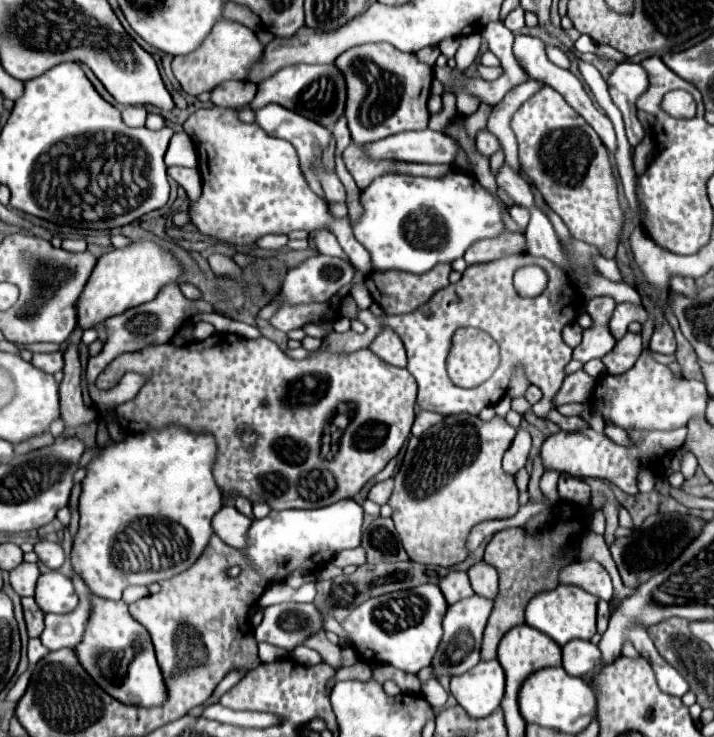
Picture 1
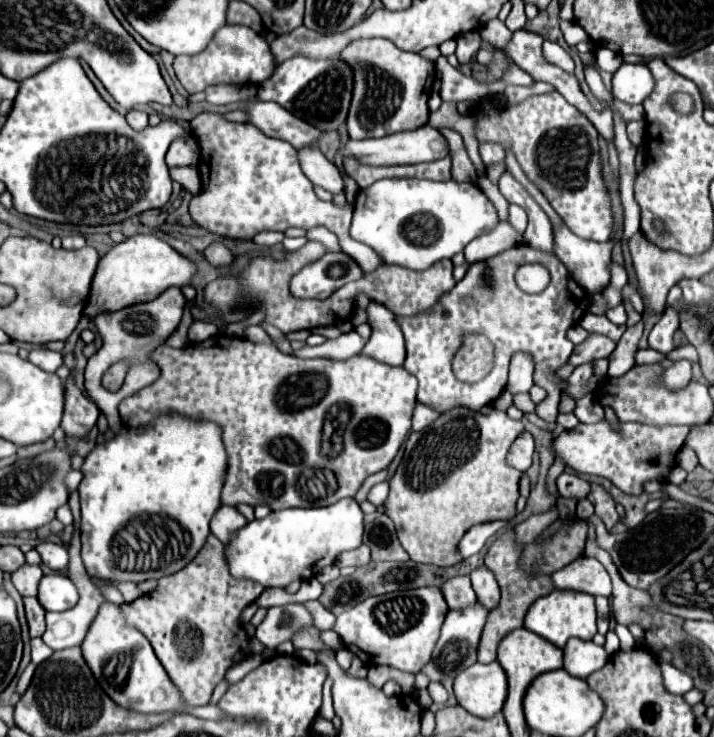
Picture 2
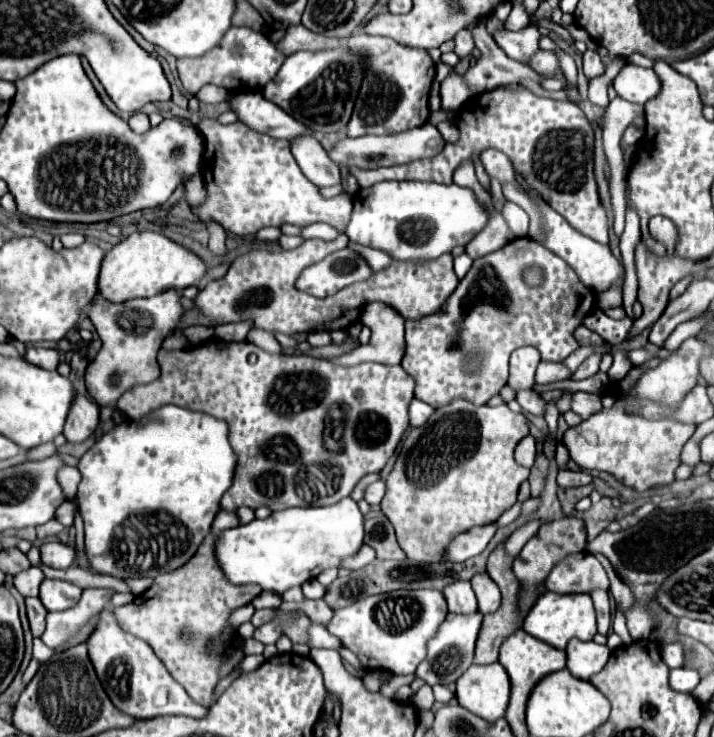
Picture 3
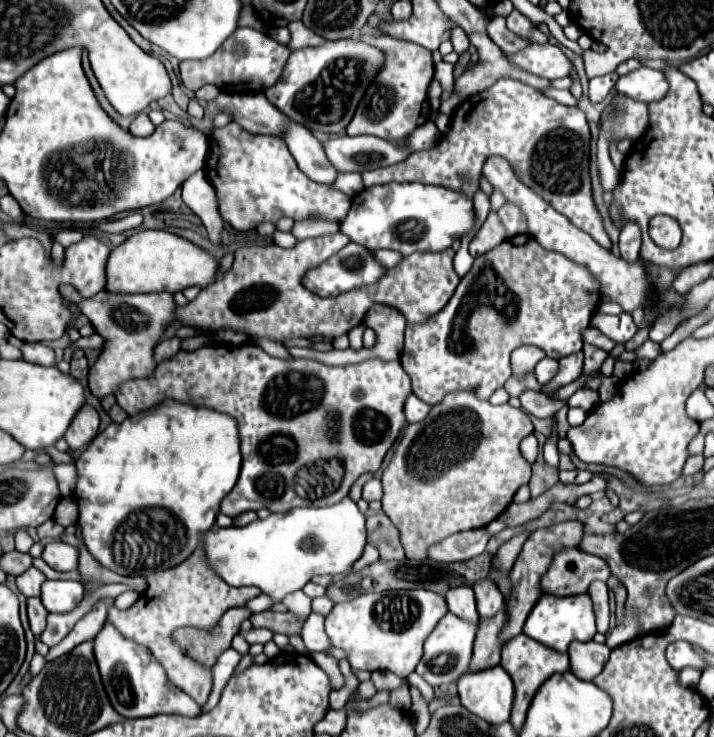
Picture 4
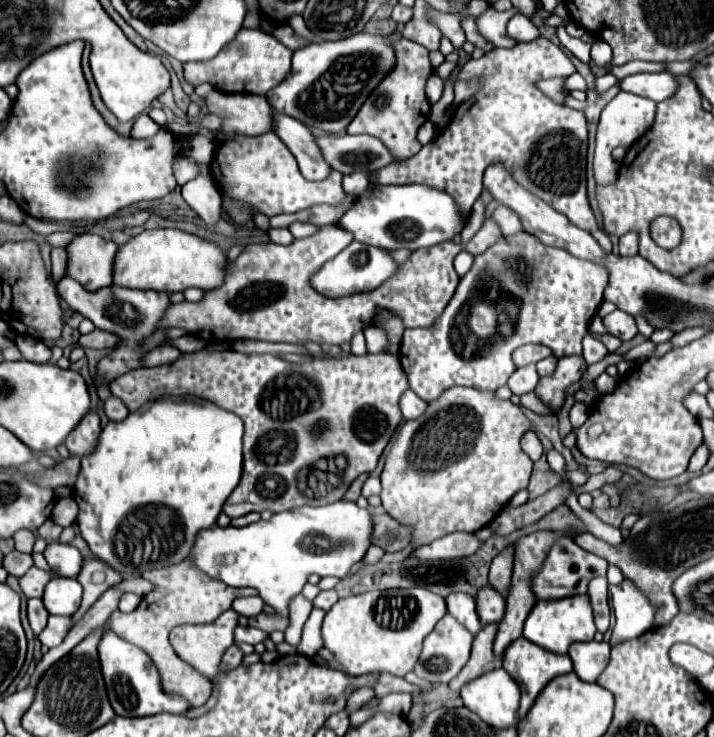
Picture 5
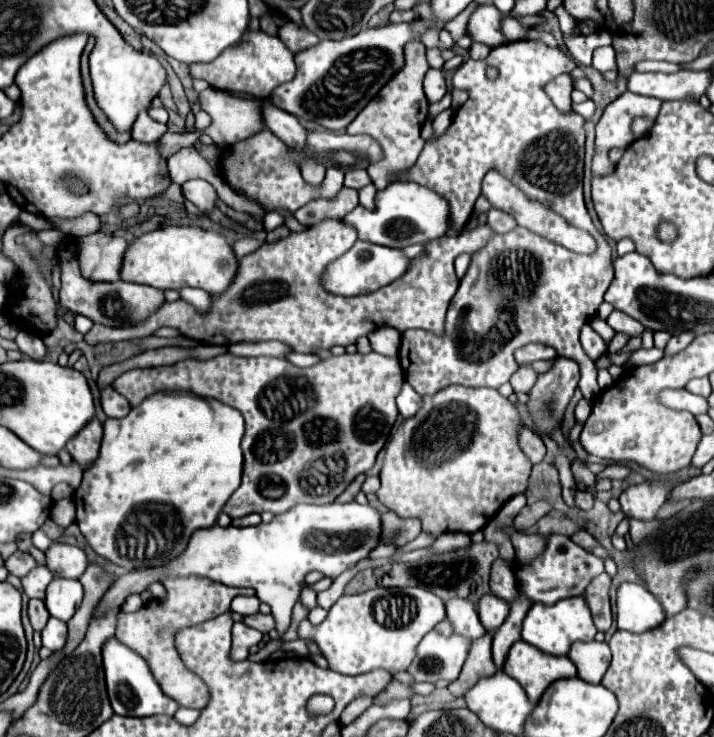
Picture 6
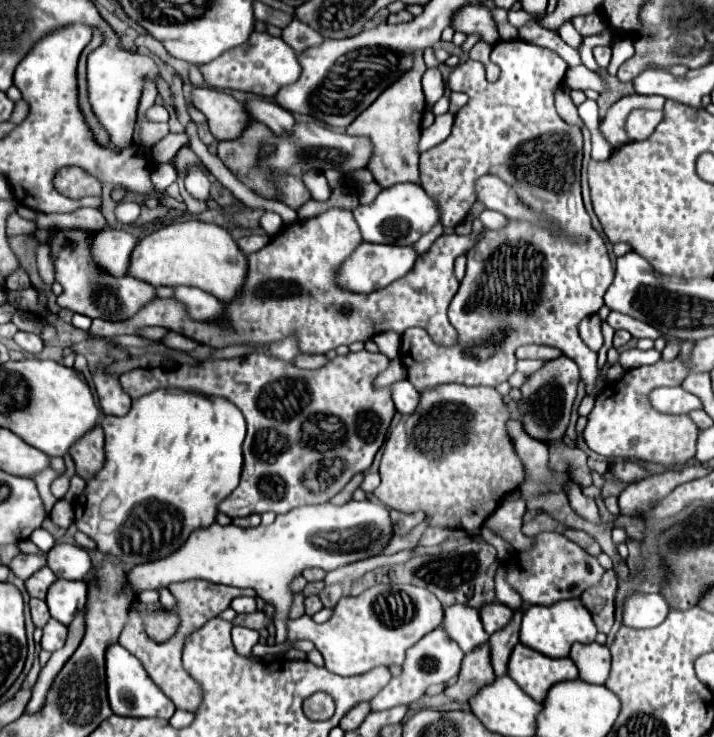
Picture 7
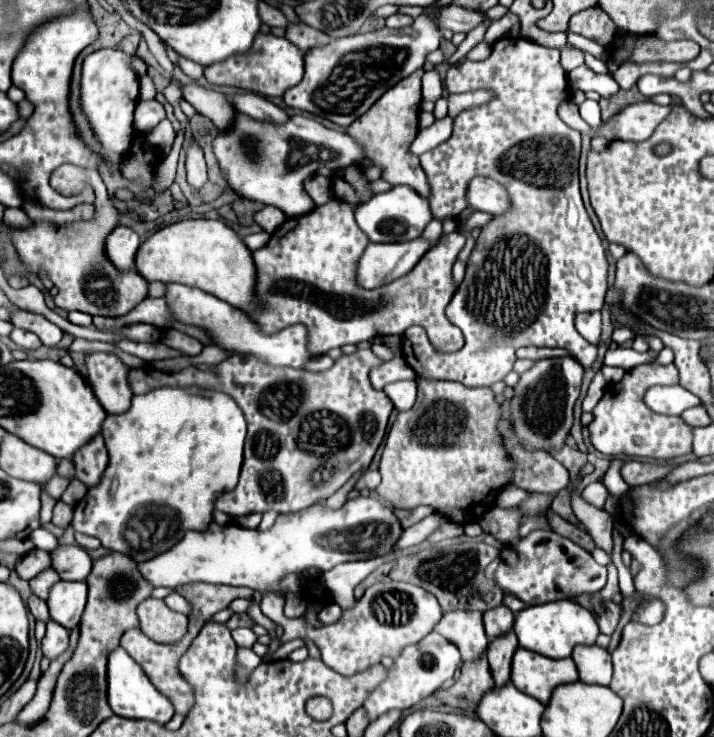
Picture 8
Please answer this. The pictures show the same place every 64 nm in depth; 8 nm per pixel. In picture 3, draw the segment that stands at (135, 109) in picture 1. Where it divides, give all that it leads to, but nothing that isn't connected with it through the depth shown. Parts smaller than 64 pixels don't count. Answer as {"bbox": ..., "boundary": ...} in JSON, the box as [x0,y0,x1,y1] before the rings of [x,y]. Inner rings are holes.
{"bbox":[128,112,150,134],"boundary":[[[134,112],[130,118],[128,118],[128,124],[134,132],[138,134],[144,134],[150,130],[150,122],[148,122],[148,116],[144,112]]]}

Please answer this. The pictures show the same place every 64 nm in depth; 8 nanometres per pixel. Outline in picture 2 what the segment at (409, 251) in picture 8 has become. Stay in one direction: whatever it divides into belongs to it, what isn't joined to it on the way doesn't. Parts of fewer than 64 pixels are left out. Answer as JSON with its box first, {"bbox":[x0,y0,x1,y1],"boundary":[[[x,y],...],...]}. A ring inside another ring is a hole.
{"bbox":[290,252,362,300],"boundary":[[[344,252],[324,254],[320,260],[306,264],[292,276],[290,292],[298,298],[324,300],[340,286],[358,278],[362,278],[362,270],[350,256]]]}

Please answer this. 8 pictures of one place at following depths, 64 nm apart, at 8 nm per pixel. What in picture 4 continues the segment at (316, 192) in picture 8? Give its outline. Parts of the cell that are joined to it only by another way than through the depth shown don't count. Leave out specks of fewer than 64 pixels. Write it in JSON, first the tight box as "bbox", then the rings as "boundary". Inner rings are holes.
{"bbox":[284,122,338,184],"boundary":[[[290,122],[284,134],[284,140],[294,156],[298,168],[318,184],[332,184],[338,176],[336,168],[332,168],[330,160],[324,154],[322,144],[314,138],[314,134],[302,124]]]}

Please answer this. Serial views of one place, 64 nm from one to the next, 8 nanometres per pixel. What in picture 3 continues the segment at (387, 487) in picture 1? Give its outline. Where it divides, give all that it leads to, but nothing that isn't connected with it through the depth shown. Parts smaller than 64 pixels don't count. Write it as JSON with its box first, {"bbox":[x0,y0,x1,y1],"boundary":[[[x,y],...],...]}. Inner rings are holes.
{"bbox":[364,480,386,506],"boundary":[[[378,480],[378,482],[374,482],[374,484],[368,486],[364,500],[366,500],[368,504],[372,504],[372,506],[374,506],[374,504],[380,504],[380,500],[384,498],[384,492],[386,492],[386,484],[384,484],[384,480]]]}

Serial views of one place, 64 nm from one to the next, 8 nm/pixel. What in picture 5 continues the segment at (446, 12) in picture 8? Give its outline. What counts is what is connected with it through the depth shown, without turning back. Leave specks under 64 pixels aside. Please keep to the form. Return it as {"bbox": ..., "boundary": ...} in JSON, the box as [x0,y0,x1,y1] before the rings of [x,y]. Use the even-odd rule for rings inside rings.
{"bbox":[476,6,516,48],"boundary":[[[490,6],[490,8],[488,8],[482,16],[478,16],[478,20],[476,20],[480,34],[482,34],[488,42],[492,42],[496,48],[512,48],[512,46],[516,46],[516,40],[510,38],[508,32],[506,32],[506,22],[508,22],[514,14],[516,14],[514,8],[508,10],[508,12],[498,12],[498,10],[494,10],[494,8]]]}

